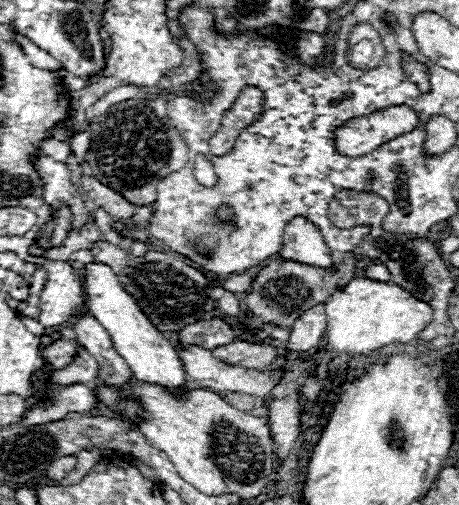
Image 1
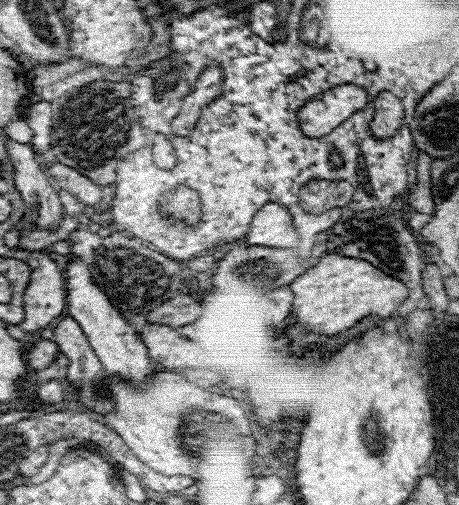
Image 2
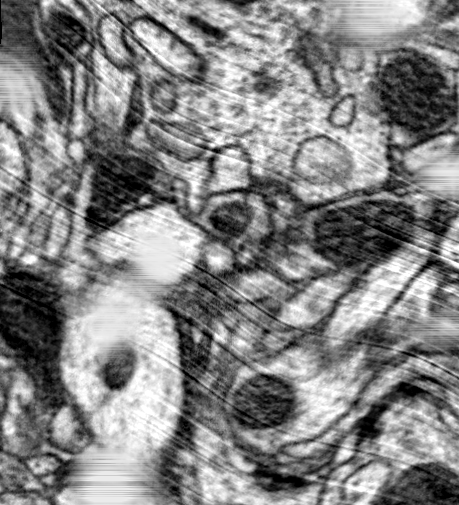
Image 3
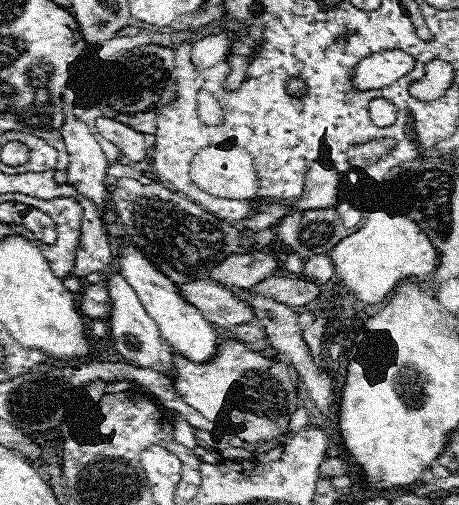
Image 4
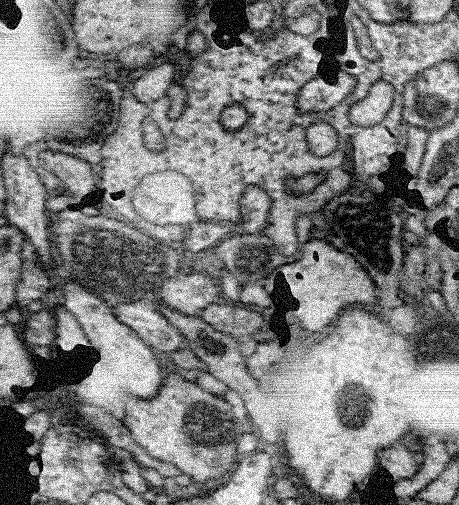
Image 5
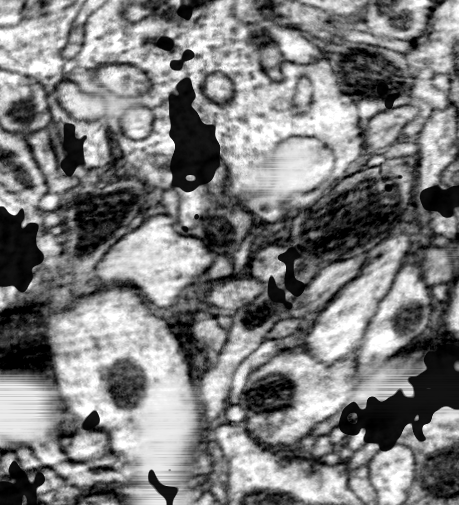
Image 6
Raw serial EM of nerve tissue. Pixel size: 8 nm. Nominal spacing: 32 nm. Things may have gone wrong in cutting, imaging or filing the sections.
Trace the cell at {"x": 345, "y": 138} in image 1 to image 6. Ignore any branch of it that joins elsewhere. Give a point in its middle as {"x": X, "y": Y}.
{"x": 124, "y": 82}

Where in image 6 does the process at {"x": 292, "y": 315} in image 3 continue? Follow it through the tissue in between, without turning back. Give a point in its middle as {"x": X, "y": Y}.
{"x": 332, "y": 278}

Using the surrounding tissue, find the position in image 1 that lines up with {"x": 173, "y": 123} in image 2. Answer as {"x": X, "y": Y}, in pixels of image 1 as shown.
{"x": 211, "y": 142}

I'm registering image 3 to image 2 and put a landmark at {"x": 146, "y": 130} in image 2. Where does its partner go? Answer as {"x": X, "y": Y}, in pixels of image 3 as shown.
{"x": 360, "y": 95}

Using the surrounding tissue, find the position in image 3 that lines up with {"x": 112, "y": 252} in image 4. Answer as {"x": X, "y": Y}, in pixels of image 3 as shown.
{"x": 435, "y": 252}

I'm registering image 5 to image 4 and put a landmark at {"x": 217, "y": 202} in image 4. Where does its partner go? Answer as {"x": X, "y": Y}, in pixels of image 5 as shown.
{"x": 159, "y": 227}

